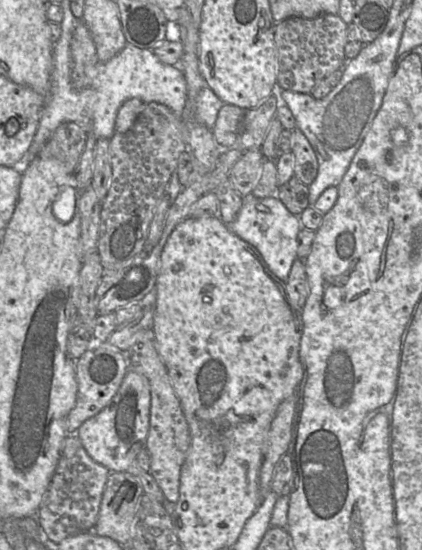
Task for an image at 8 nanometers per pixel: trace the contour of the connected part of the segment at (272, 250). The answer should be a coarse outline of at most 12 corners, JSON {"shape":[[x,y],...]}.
{"shape":[[242,197],[225,223],[284,283],[302,228],[277,197]]}

